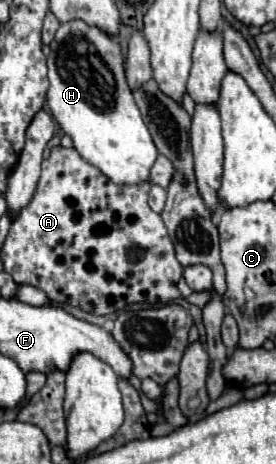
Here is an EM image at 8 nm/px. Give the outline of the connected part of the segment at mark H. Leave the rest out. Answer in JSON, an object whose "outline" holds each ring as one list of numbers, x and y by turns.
{"outline":[[73,20,59,26,49,46,47,106,73,140,75,150,117,184,149,180,149,170,159,152,125,82,123,52,117,38,97,26]]}

